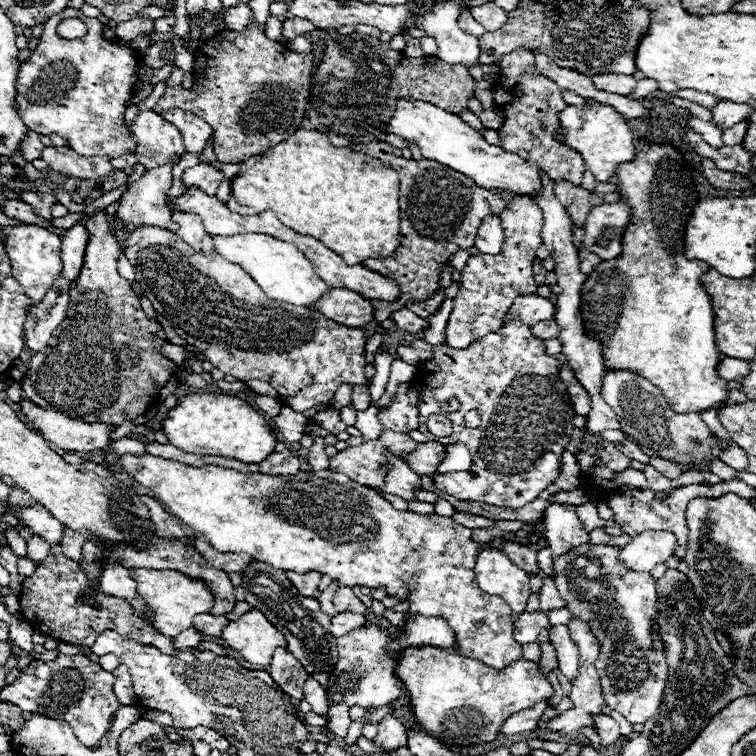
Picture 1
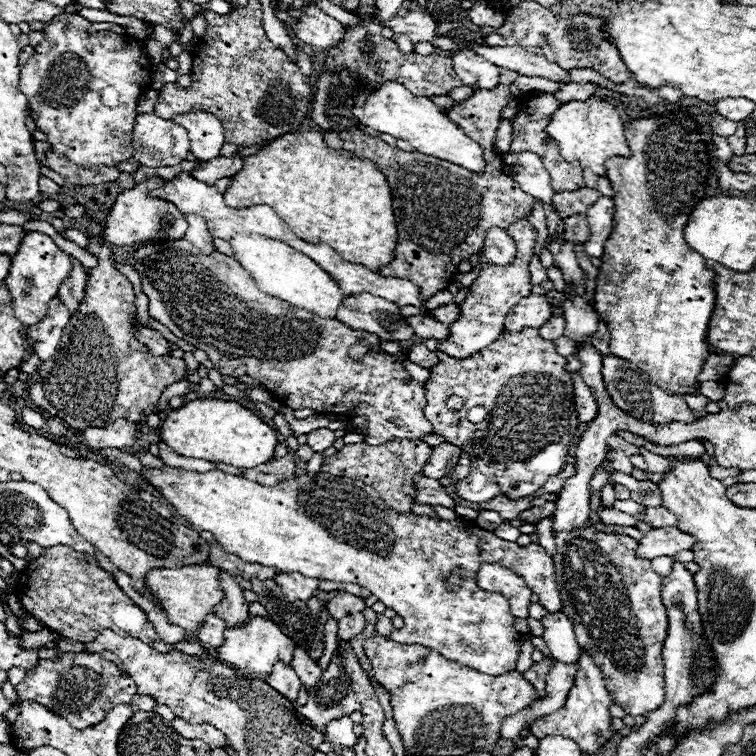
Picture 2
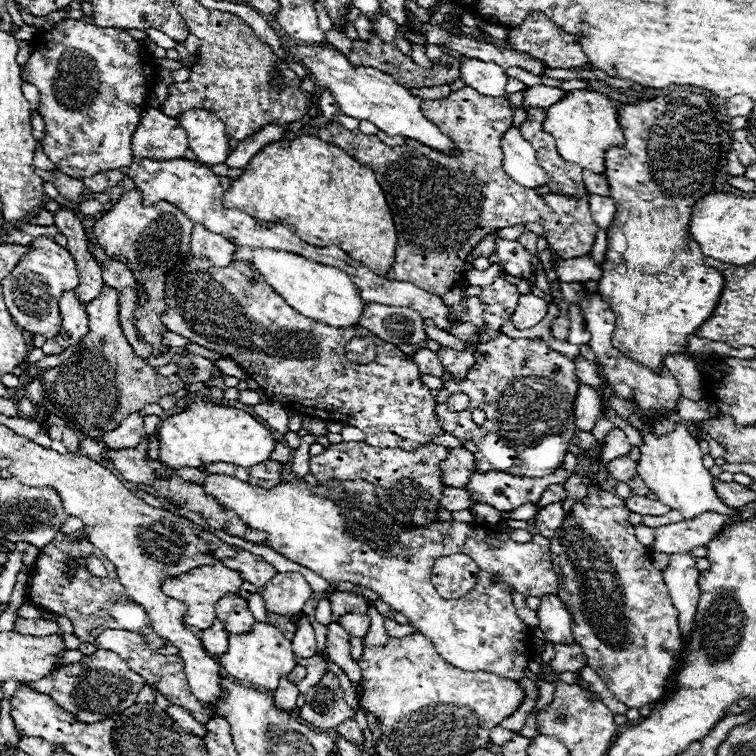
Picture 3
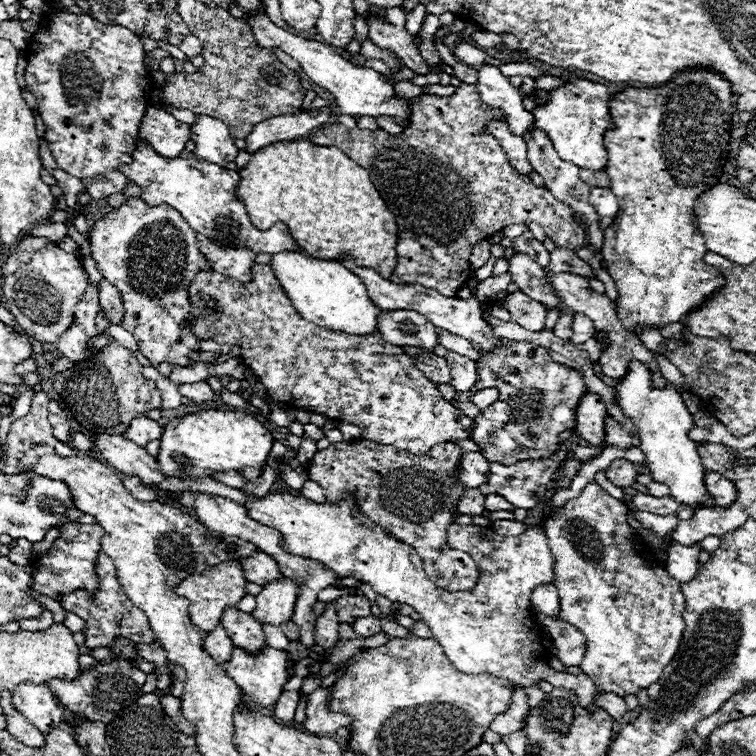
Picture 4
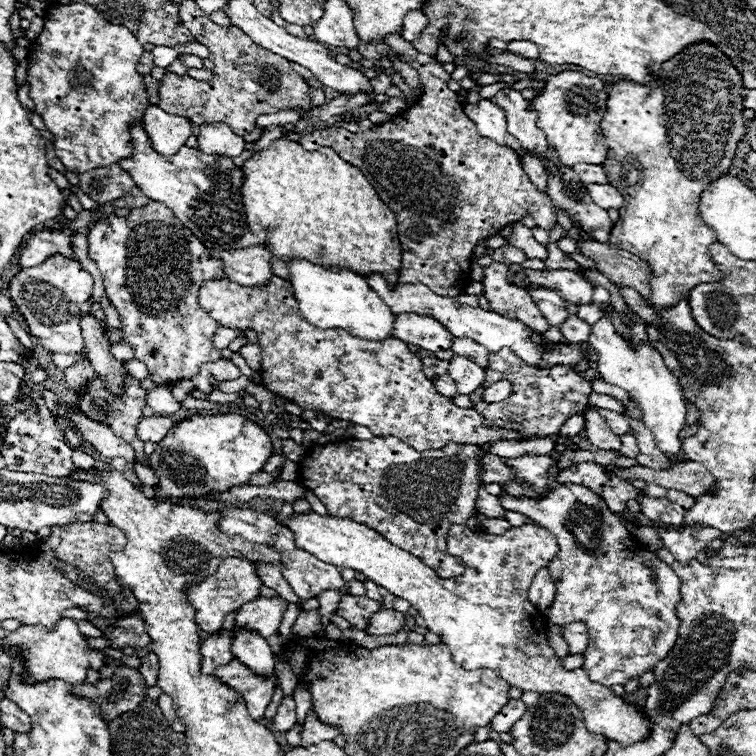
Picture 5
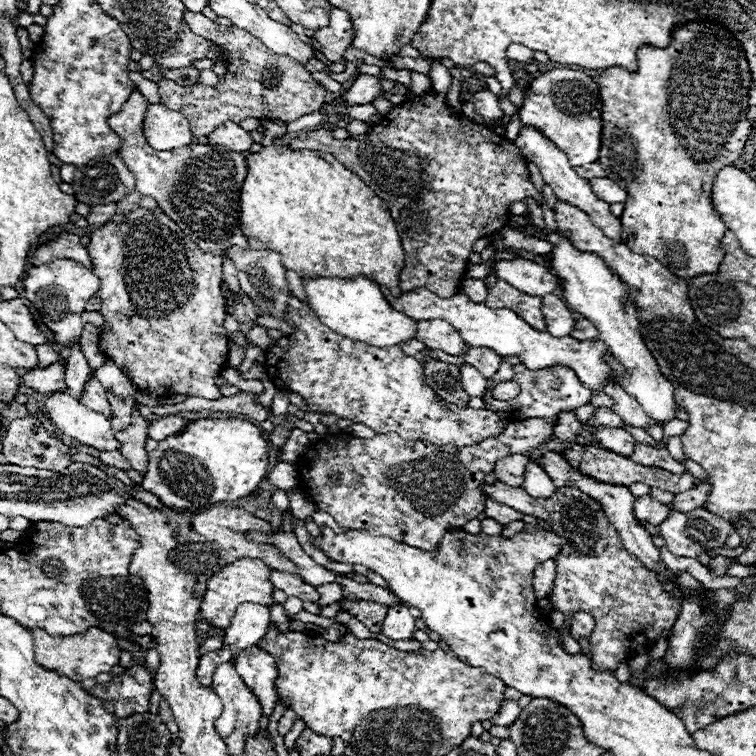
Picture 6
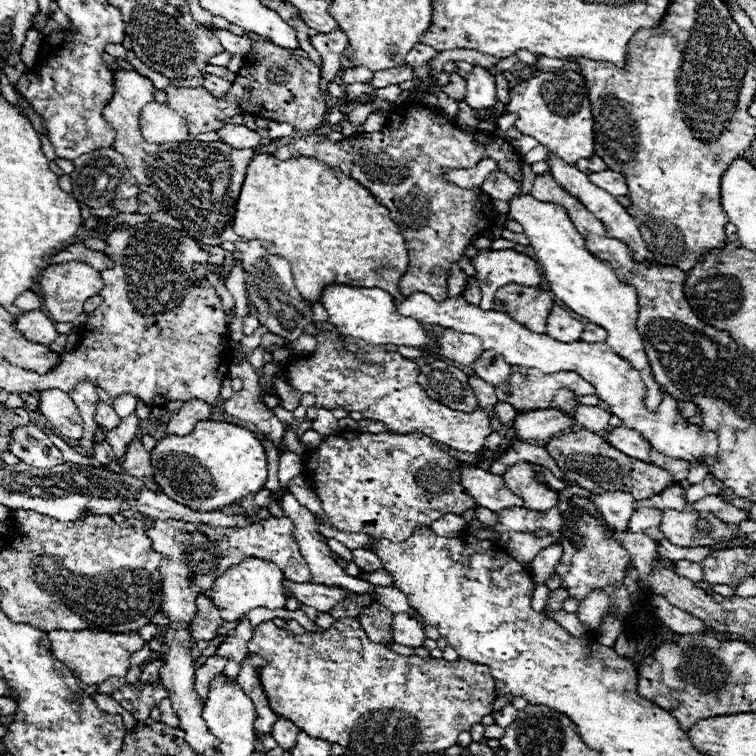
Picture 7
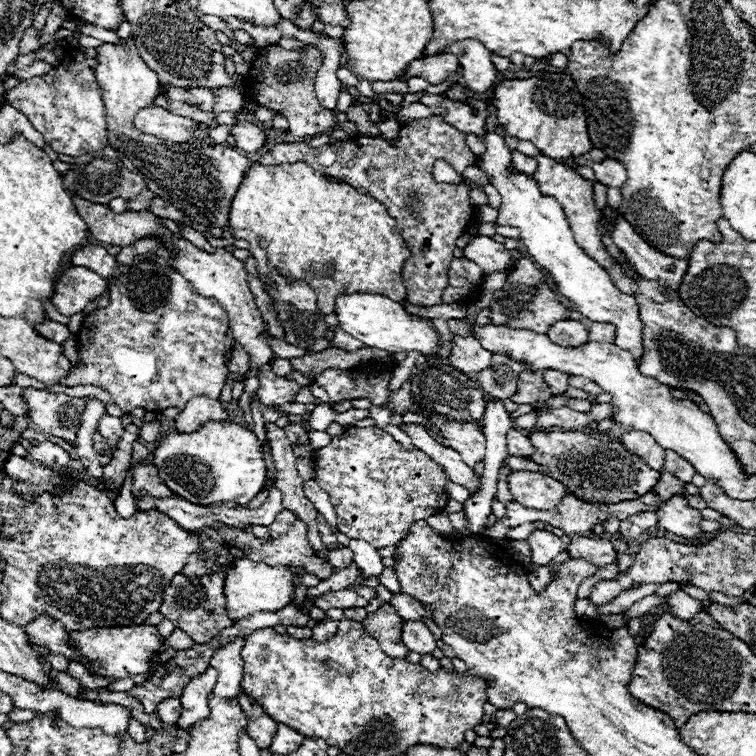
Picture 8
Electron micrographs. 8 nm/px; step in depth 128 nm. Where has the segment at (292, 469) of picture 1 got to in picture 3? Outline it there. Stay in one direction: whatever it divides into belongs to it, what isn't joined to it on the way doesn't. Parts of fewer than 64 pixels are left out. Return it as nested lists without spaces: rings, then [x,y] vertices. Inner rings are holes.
[[[264,460],[264,464],[256,464],[256,468],[248,470],[248,482],[262,488],[274,488],[282,482],[282,464],[274,460]]]

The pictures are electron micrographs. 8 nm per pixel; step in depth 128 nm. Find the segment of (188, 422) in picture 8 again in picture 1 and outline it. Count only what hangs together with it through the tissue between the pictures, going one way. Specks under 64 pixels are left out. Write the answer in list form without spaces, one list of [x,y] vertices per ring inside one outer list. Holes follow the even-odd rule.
[[[20,400],[20,412],[32,424],[32,428],[50,442],[52,448],[62,448],[68,452],[88,452],[108,448],[108,432],[114,430],[110,424],[84,424],[72,420],[60,412],[44,410],[30,400]]]

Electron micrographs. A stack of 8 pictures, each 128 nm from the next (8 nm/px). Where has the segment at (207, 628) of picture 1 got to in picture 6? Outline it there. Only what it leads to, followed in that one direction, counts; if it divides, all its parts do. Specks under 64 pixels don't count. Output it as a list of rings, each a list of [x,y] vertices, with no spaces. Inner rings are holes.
[[[220,648],[220,650],[214,650],[214,652],[200,656],[200,666],[198,666],[198,672],[196,672],[200,684],[210,686],[216,666],[222,664],[222,662],[230,662],[230,660],[232,660],[232,652],[228,648]]]

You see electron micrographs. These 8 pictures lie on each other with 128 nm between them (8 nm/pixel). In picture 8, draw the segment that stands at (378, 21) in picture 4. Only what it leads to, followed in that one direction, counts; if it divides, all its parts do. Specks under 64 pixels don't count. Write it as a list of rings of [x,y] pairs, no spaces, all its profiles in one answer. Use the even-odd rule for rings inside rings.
[[[430,116],[430,118],[416,118],[416,120],[402,124],[398,130],[398,136],[396,136],[396,144],[390,144],[384,136],[370,138],[370,136],[360,136],[360,134],[346,140],[346,142],[334,142],[334,144],[318,146],[318,148],[308,146],[308,142],[278,144],[268,154],[264,154],[260,162],[268,164],[268,166],[278,166],[278,164],[290,164],[290,162],[302,160],[308,166],[312,166],[328,176],[340,178],[340,180],[348,182],[350,186],[354,186],[356,190],[370,194],[374,200],[384,204],[388,214],[396,220],[400,234],[404,236],[408,250],[410,250],[410,258],[404,262],[404,268],[402,268],[402,280],[406,286],[406,300],[412,300],[412,304],[440,304],[442,292],[448,286],[448,268],[450,268],[450,260],[454,258],[456,240],[472,224],[478,222],[478,210],[476,210],[476,206],[472,206],[470,190],[466,186],[442,184],[442,182],[434,180],[432,164],[438,158],[446,160],[456,172],[464,172],[468,166],[474,164],[474,154],[466,146],[464,134],[458,132],[454,126],[446,124],[444,120],[440,120],[440,116]]]

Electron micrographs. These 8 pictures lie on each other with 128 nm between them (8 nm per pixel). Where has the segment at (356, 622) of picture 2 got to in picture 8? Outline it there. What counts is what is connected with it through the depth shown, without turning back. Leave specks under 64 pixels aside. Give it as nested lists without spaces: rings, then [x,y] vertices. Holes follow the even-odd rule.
[[[414,620],[404,622],[402,642],[408,650],[418,652],[418,654],[432,654],[432,650],[436,648],[436,638],[430,634],[426,624],[414,622]]]

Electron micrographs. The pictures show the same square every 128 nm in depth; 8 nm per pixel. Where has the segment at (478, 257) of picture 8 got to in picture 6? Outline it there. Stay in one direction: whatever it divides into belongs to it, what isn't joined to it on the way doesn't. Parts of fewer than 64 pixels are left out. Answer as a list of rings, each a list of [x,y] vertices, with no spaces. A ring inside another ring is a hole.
[[[512,260],[512,262],[496,262],[496,274],[506,280],[508,284],[516,286],[520,292],[532,294],[532,296],[544,296],[558,290],[560,280],[554,276],[546,266],[540,266],[532,260]]]

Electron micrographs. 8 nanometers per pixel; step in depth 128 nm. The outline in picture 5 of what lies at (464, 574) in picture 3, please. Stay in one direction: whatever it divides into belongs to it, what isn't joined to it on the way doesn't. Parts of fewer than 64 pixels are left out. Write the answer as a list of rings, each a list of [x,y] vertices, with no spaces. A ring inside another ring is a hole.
[[[374,436],[370,440],[344,440],[326,446],[312,446],[300,460],[298,478],[304,488],[310,488],[320,498],[328,514],[360,520],[360,524],[368,524],[368,528],[384,534],[392,544],[418,556],[440,578],[456,578],[466,570],[466,566],[458,556],[448,554],[446,538],[452,524],[464,524],[472,514],[476,514],[474,502],[480,488],[480,456],[484,456],[484,452],[478,446],[446,444],[432,452],[416,452],[392,436]]]

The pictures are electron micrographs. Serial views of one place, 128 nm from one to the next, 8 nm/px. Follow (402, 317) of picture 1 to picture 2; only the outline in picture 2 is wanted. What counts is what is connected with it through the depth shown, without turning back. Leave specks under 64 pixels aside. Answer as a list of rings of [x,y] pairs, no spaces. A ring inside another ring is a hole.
[[[422,314],[422,316],[406,316],[406,322],[414,330],[414,334],[420,336],[420,338],[444,340],[444,336],[448,336],[448,328],[444,324],[432,320],[426,314]]]

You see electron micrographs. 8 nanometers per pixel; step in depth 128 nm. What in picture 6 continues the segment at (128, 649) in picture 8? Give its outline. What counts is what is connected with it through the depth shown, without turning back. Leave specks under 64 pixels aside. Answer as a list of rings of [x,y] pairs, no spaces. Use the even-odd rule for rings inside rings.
[[[32,628],[30,632],[34,638],[36,662],[46,670],[54,670],[60,676],[68,676],[76,682],[96,678],[100,672],[110,672],[120,660],[120,648],[116,646],[116,638],[108,632],[102,632],[100,628],[88,628],[86,632],[72,636],[48,636],[48,632],[40,632],[36,628]]]

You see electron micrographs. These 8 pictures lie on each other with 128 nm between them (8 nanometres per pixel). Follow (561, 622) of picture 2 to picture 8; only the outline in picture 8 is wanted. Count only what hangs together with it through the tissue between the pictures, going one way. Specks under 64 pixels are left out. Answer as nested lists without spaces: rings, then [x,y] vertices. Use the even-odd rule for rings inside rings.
[[[534,530],[526,538],[526,542],[532,548],[532,562],[538,566],[550,564],[562,550],[566,550],[566,544],[562,542],[562,538],[550,534],[550,532],[544,532],[544,530]]]

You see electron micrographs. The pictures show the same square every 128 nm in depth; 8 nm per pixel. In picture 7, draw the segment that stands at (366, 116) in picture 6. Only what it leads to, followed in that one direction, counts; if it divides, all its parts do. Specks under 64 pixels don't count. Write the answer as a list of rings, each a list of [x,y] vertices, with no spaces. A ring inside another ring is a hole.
[[[352,84],[346,88],[346,96],[348,102],[354,102],[354,98],[358,98],[360,94],[370,94],[374,88],[368,88],[368,84]]]

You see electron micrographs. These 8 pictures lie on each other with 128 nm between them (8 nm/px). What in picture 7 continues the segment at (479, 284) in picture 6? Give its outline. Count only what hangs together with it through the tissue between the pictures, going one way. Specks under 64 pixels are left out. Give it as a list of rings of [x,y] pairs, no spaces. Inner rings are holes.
[[[469,278],[466,290],[463,292],[464,299],[472,304],[478,305],[481,300],[481,291],[478,282],[474,278]]]

